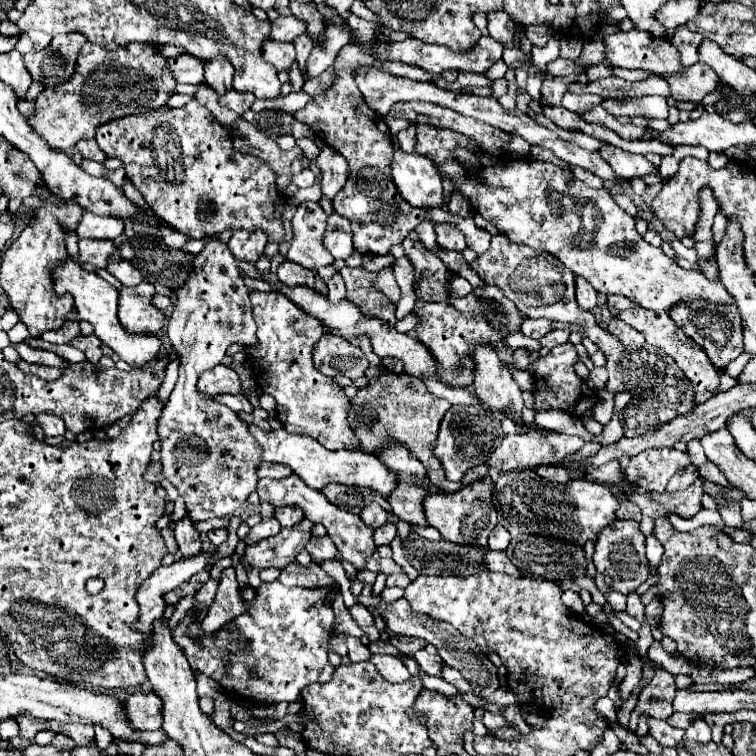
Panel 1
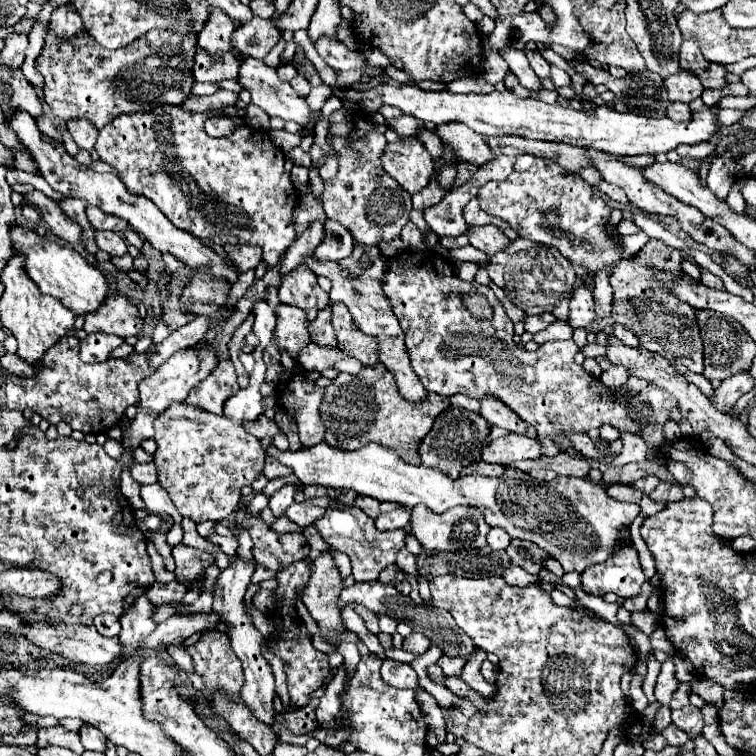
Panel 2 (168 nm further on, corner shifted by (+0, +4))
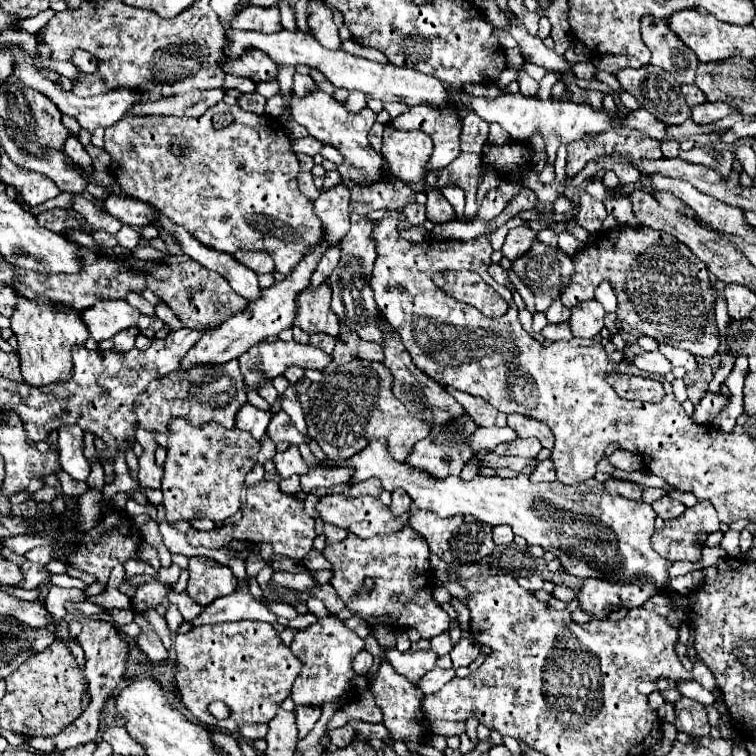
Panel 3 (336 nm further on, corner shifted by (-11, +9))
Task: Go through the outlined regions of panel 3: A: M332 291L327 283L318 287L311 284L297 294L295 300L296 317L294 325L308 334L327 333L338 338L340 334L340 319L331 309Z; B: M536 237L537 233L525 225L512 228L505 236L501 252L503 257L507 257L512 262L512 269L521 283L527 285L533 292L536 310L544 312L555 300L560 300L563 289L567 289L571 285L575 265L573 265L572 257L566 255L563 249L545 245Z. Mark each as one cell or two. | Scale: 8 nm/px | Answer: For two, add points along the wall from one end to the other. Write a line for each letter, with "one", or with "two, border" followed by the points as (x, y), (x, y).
A: one
B: two, border (536, 240), (530, 244), (530, 247), (521, 256), (517, 256), (511, 261)

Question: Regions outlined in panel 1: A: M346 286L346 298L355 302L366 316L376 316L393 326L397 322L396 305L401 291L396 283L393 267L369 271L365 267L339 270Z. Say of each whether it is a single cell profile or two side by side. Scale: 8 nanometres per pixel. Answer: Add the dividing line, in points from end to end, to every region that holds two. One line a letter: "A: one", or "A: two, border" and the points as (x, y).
A: two, border (381, 273), (376, 276), (375, 285), (396, 304)

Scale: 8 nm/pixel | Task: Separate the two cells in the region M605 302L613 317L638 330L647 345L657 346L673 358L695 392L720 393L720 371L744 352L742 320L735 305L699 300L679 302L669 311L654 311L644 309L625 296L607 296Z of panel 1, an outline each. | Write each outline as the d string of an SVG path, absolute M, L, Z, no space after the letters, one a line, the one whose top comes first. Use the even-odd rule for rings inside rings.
M619 295L607 296L605 302L613 317L620 318L628 326L638 330L646 338L647 345L657 346L657 349L663 350L669 357L673 358L673 361L691 382L692 389L695 392L711 392L714 395L720 393L721 370L715 369L705 350L684 334L679 326L676 326L672 318L668 316L668 311L644 309L643 306L639 306L625 296Z
M705 300L679 302L671 306L668 316L684 334L705 350L715 369L726 368L744 352L742 320L735 305L722 305Z

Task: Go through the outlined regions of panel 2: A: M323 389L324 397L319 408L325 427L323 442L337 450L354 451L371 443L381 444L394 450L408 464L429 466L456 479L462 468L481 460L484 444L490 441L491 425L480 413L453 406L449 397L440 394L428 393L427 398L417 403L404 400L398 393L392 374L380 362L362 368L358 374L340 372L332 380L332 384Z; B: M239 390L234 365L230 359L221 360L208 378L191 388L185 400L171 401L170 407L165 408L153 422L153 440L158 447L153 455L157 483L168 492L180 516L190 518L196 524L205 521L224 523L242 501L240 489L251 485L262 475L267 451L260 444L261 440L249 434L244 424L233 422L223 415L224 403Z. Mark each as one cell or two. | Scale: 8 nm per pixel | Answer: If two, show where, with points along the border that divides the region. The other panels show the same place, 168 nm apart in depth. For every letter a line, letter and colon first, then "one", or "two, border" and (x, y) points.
A: two, border (451, 405), (448, 405), (435, 418), (427, 434), (418, 444), (418, 461), (420, 463)
B: two, border (183, 400), (187, 405), (199, 406), (208, 412), (222, 415)

